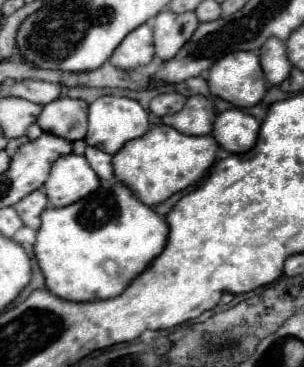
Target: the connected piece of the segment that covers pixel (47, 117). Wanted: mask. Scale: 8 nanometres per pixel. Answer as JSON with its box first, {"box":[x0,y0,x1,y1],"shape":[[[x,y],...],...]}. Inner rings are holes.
{"box":[36,97,88,141],"shape":[[[58,97],[56,101],[44,105],[36,121],[46,133],[64,137],[68,141],[84,139],[88,131],[88,103],[82,99]]]}

